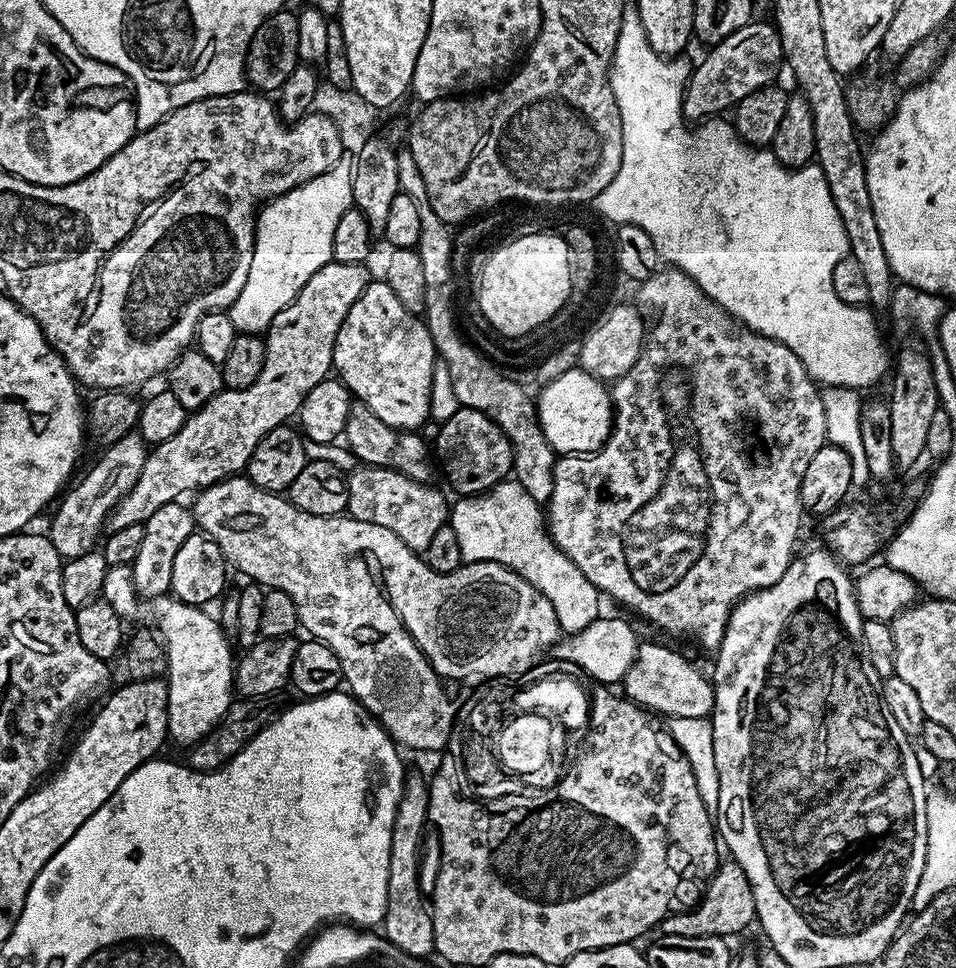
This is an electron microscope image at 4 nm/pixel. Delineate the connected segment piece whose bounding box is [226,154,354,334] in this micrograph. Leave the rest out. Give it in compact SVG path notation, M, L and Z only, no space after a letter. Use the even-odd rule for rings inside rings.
M345 154L326 174L284 192L259 209L255 217L256 245L250 274L242 294L238 294L236 301L226 310L237 333L267 333L278 313L296 300L302 286L306 286L322 266L333 263L334 230L342 214L353 207L353 163L353 157Z

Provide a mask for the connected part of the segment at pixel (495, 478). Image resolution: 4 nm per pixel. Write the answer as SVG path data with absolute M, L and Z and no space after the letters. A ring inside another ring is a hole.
M461 406L459 410L452 415L450 418L446 418L443 422L439 425L440 433L436 436L436 448L434 444L434 452L440 455L440 464L444 467L444 472L448 475L448 484L450 487L453 488L454 491L460 492L456 493L459 494L461 497L465 496L475 496L481 492L489 492L489 490L495 486L495 484L502 484L505 483L513 475L512 470L512 447L510 446L510 442L506 438L506 434L503 430L495 424L493 420L489 418L486 414L482 414L478 410L474 410L473 408L466 408Z

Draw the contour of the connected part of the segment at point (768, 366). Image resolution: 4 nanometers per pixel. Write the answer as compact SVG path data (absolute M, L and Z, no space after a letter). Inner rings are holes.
M664 266L637 288L640 289L636 292L635 303L649 317L656 316L656 325L647 329L640 357L634 362L634 366L630 366L628 373L619 376L611 385L614 419L608 441L596 452L564 454L557 459L554 466L554 490L546 502L546 527L552 535L552 541L563 550L566 558L570 558L570 562L574 562L574 566L578 566L578 570L582 570L582 574L586 574L586 578L590 578L590 582L607 599L609 596L610 599L617 600L622 607L637 612L642 619L649 620L668 632L693 636L702 647L716 650L726 634L728 619L736 605L750 593L774 586L774 582L778 582L778 578L782 578L782 574L786 574L786 570L792 565L797 551L796 539L800 536L802 474L806 474L814 454L822 450L828 439L826 410L822 410L821 389L804 369L800 359L786 345L741 326L719 304L715 304L685 272ZM739 416L749 416L756 420L760 436L768 447L768 464L756 465L752 461L743 438L736 433L736 419ZM663 496L668 504L684 504L685 516L636 516L652 499L660 500Z

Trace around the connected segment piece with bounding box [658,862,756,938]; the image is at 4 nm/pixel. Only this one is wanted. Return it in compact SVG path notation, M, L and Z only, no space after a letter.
M734 862L721 863L717 867L712 880L708 884L708 889L704 892L704 897L700 900L697 908L692 908L689 912L676 912L664 917L660 921L658 928L663 935L681 936L682 938L698 938L699 936L722 936L732 938L735 932L740 932L743 928L753 927L756 920L756 903L754 902L754 890L742 870Z

